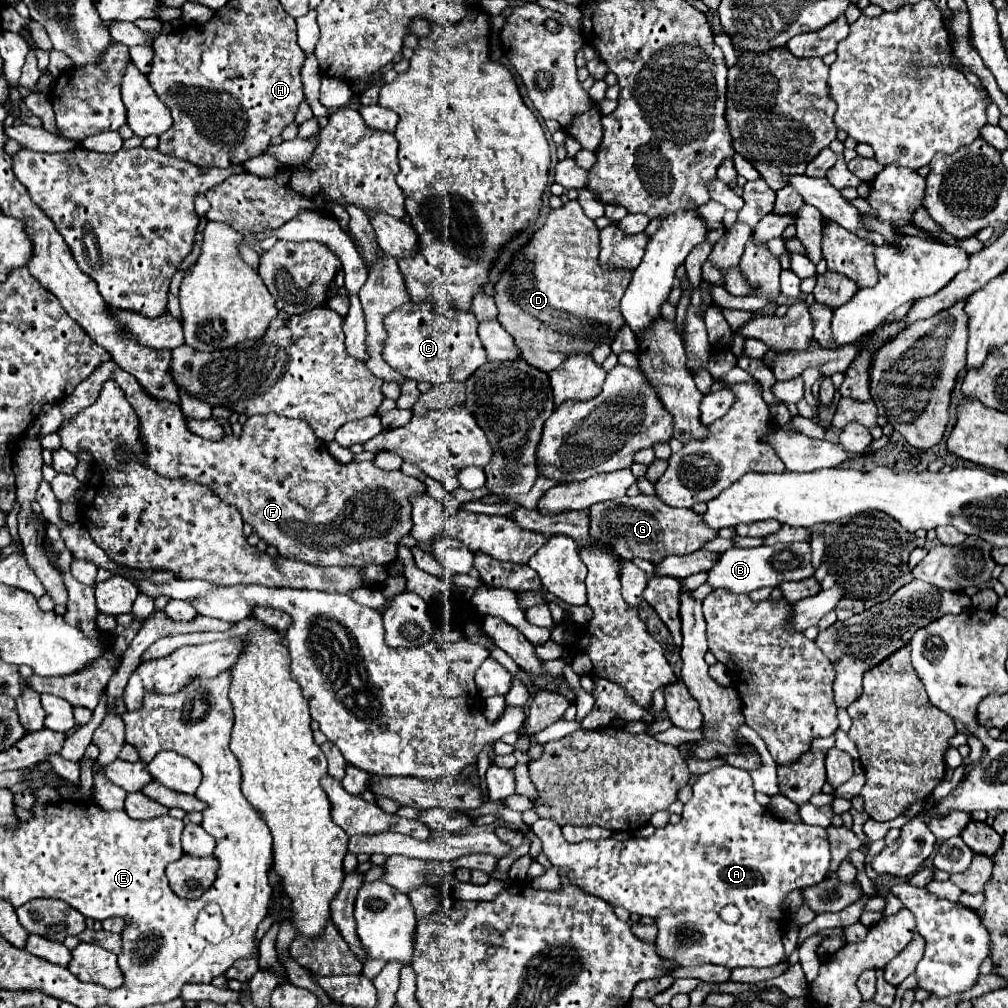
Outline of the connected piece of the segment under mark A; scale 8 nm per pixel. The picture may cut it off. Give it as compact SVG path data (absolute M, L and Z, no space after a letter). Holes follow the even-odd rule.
M733 765L713 769L697 779L693 785L693 797L683 807L681 821L677 825L667 823L647 839L631 837L617 841L613 837L599 841L567 843L561 835L561 827L551 819L537 819L531 831L541 839L543 853L553 867L569 867L569 879L577 883L589 895L601 897L613 907L625 907L637 915L649 915L657 921L657 949L661 957L675 961L683 967L689 965L723 965L735 967L771 967L783 961L781 943L781 903L793 889L805 889L821 883L829 871L829 839L823 827L805 823L783 821L773 813L767 813L755 801L753 781L747 771ZM725 905L735 905L743 913L743 921L733 925L725 923L719 913Z

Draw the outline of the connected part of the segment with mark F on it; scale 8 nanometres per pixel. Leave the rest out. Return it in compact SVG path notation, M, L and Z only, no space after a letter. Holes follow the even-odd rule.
M105 361L93 375L89 375L83 383L77 385L77 389L61 403L61 413L65 417L71 417L79 413L81 409L89 407L101 393L101 387L105 381L115 381L123 393L125 399L137 409L139 419L141 419L141 439L145 447L145 465L159 475L165 477L183 477L191 481L199 481L207 487L211 487L225 503L235 505L243 521L253 525L253 531L267 541L269 545L279 549L279 555L295 561L305 561L305 563L315 563L315 565L337 565L337 567L367 567L369 563L373 565L389 565L389 561L397 559L397 543L401 537L405 537L411 531L411 503L409 495L425 491L423 483L417 477L409 477L401 471L383 471L373 465L373 461L359 461L359 463L349 463L349 465L339 465L329 453L327 445L321 443L313 435L313 431L307 427L303 419L291 419L291 417L281 417L275 413L269 415L255 415L249 417L241 425L241 435L225 435L221 441L209 441L193 435L185 427L185 417L179 407L173 407L173 403L165 403L159 399L153 399L145 395L137 379L129 373L125 373L117 363ZM303 481L313 481L325 487L325 501L319 503L317 507L303 507L299 503L293 503L289 499L291 483L303 483Z

